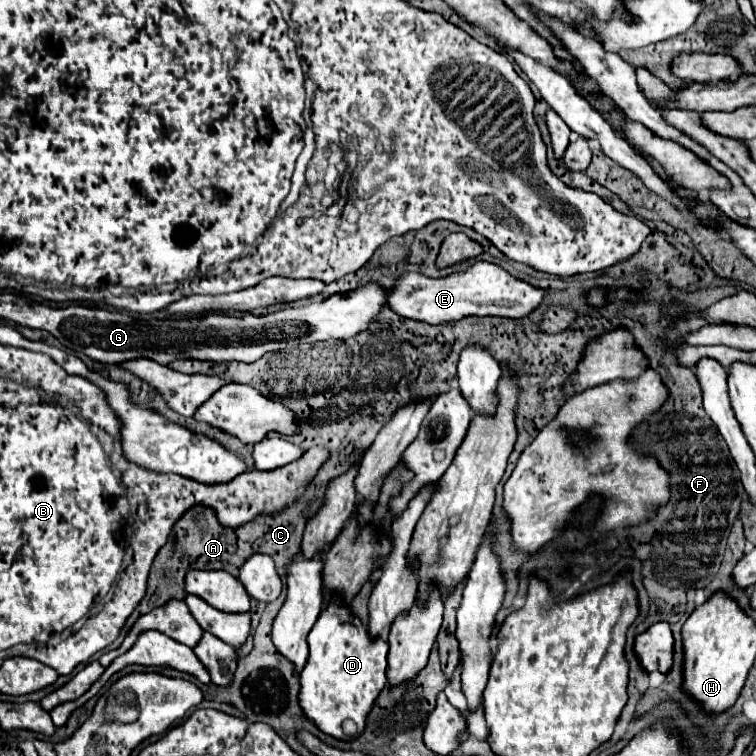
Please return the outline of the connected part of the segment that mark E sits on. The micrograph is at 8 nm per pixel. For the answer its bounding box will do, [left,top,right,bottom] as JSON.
[389,263,547,325]

